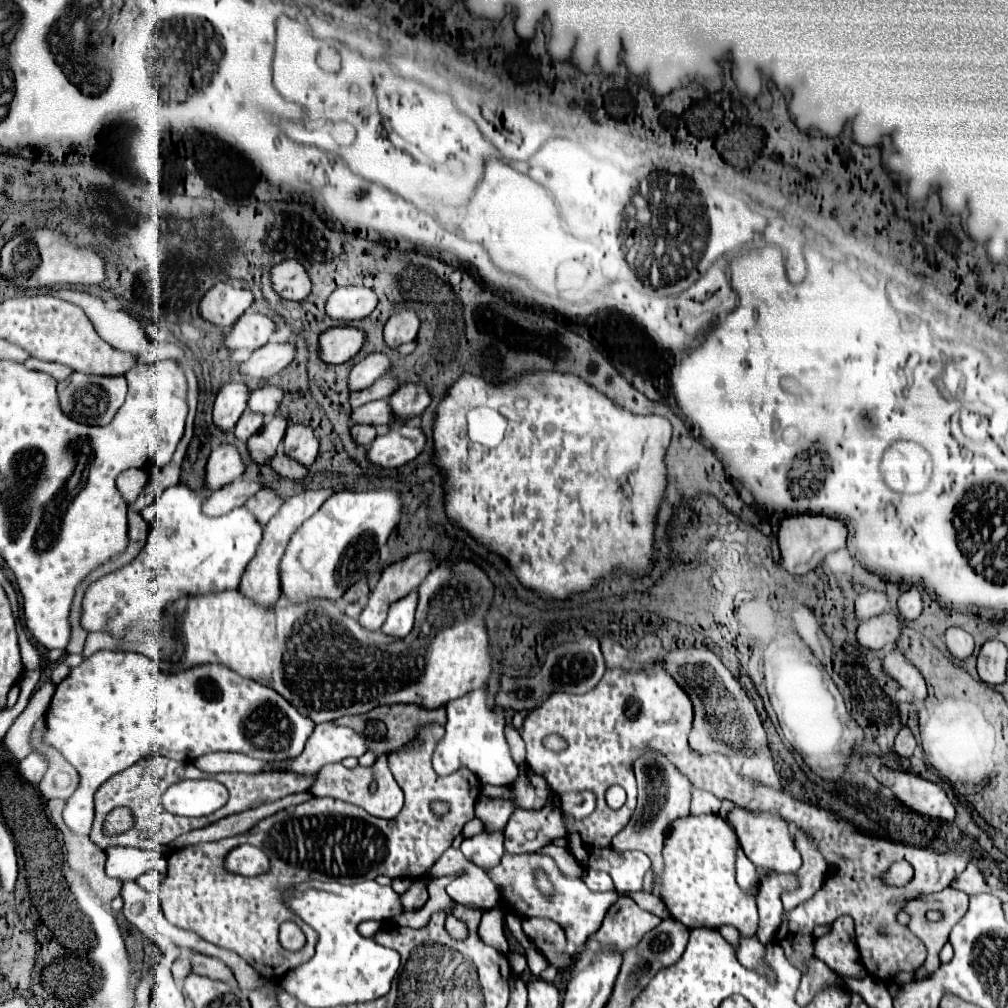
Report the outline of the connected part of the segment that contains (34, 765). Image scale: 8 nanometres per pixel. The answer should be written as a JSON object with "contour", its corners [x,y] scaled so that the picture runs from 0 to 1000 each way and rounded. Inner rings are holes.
{"contour":[[[30,747],[18,757],[18,767],[26,777],[38,777],[46,765],[46,753],[38,747]]]}

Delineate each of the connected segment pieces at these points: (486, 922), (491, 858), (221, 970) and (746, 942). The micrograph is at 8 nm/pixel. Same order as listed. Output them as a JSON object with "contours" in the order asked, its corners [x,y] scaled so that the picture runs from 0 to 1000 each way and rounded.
{"contours":[[[[494,900],[481,904],[474,918],[474,930],[478,930],[478,934],[490,939],[494,945],[504,947],[506,939],[498,924],[500,924],[500,906]]],[[[478,824],[472,830],[460,832],[456,838],[456,844],[460,846],[462,852],[470,854],[476,862],[488,862],[490,858],[494,858],[494,854],[500,848],[500,828],[498,826],[484,826]]],[[[194,945],[190,949],[190,963],[208,971],[216,971],[216,973],[224,973],[224,975],[232,975],[232,965],[226,957],[222,957],[218,951],[206,949],[206,947],[198,947]]],[[[734,930],[734,939],[730,941],[730,949],[740,961],[748,961],[754,967],[762,965],[764,959],[758,953],[758,945],[760,945],[760,939],[752,934],[752,930],[744,930],[744,932]]]]}

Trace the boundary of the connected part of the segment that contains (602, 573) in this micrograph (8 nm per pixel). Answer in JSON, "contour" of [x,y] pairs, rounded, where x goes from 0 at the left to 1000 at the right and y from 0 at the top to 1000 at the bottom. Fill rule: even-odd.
{"contour":[[[462,370],[462,374],[456,374],[446,384],[446,390],[437,398],[433,406],[433,416],[429,422],[429,434],[431,434],[431,447],[429,447],[429,459],[437,469],[440,469],[440,509],[448,521],[454,525],[460,525],[470,537],[480,541],[486,549],[496,551],[504,563],[510,566],[512,574],[520,584],[532,586],[538,594],[565,594],[569,588],[581,588],[585,586],[593,576],[597,576],[603,570],[623,568],[629,574],[637,574],[645,570],[649,564],[651,545],[649,545],[649,527],[653,517],[653,507],[659,497],[661,487],[661,461],[659,453],[665,441],[667,434],[667,422],[663,416],[653,412],[631,412],[617,404],[613,404],[609,398],[605,398],[599,390],[593,390],[593,386],[585,384],[575,374],[569,374],[569,370],[532,370],[530,374],[518,374],[518,378],[510,378],[510,382],[486,382],[478,378],[476,374],[470,374]],[[474,402],[486,402],[494,406],[504,418],[504,426],[500,432],[500,438],[492,445],[482,445],[480,441],[468,439],[462,432],[462,408],[474,404]]]}

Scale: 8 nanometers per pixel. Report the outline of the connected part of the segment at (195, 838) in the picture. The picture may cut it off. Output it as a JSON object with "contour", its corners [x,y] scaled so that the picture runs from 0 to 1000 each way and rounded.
{"contour":[[[276,795],[274,797],[264,797],[258,799],[254,803],[246,803],[228,811],[222,811],[206,820],[188,824],[185,828],[179,828],[177,832],[173,832],[167,840],[173,842],[181,842],[181,840],[188,840],[188,838],[198,838],[198,836],[210,836],[210,834],[218,834],[218,832],[226,832],[226,830],[234,830],[240,828],[244,824],[248,824],[256,814],[260,814],[262,811],[268,811],[276,805]]]}

